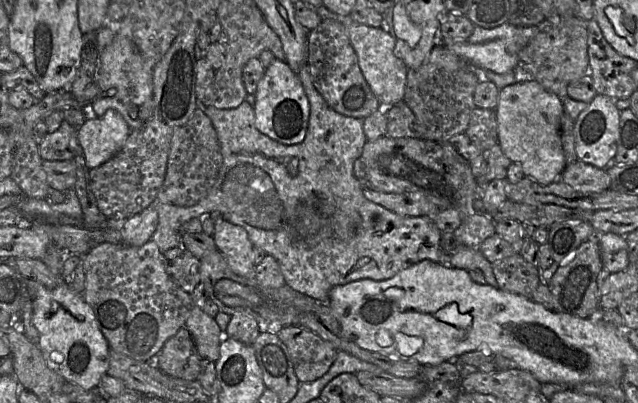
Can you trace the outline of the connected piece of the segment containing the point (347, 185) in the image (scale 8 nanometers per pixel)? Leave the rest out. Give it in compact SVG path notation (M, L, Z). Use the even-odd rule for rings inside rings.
M305 63L303 67L303 77L300 77L300 74L297 73L298 78L301 81L303 86L304 92L307 96L309 106L310 106L310 115L309 115L309 124L306 132L306 136L304 140L299 144L294 145L284 145L281 144L268 136L261 133L255 126L255 112L253 109L253 105L251 105L247 101L243 101L238 107L232 109L218 109L212 106L201 106L199 104L199 108L206 114L206 116L211 120L212 125L217 134L217 139L220 145L220 151L222 155L222 163L218 170L217 176L215 181L208 191L207 195L199 200L196 204L192 206L182 207L176 206L167 203L160 203L155 201L155 209L158 214L158 224L153 234L152 240L156 243L162 253L166 252L167 250L180 246L181 245L181 226L190 220L191 218L200 217L202 214L210 213L213 211L218 211L223 219L243 227L246 232L248 233L248 237L253 243L254 246L261 248L266 254L271 255L275 258L278 262L280 270L283 274L284 280L286 285L291 287L293 290L302 293L308 297L312 297L316 300L322 302L329 301L329 294L330 291L340 285L345 285L350 282L354 282L357 280L362 279L372 279L372 280L384 280L388 278L392 278L400 271L409 268L410 266L422 261L422 260L429 260L434 263L441 263L442 262L442 251L441 251L441 232L436 227L434 222L430 219L430 217L425 216L407 216L407 215L400 215L392 210L385 208L382 205L376 204L363 195L363 184L359 181L359 179L354 174L354 163L355 161L361 156L363 147L367 141L366 136L363 131L363 119L361 118L354 118L342 115L335 110L333 110L323 97L318 93L316 88L313 85L311 75L309 72L309 67ZM312 197L320 197L320 198L333 198L336 204L336 210L340 209L344 212L358 212L360 215L360 224L355 232L355 234L347 240L341 240L337 238L331 229L330 219L329 224L325 224L325 226L314 236L309 239L297 241L295 237L295 223L298 218L298 214L300 211L301 206L309 201Z

